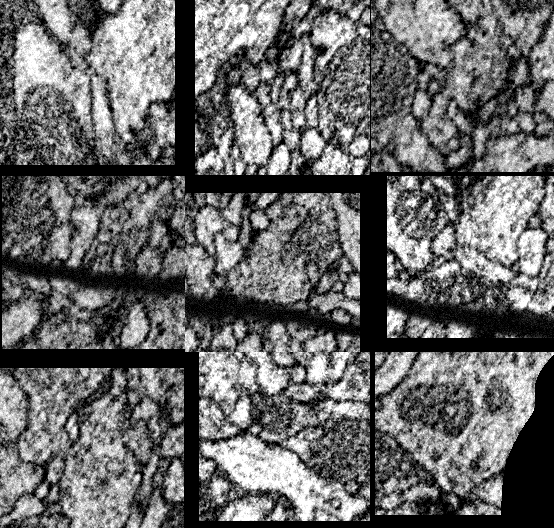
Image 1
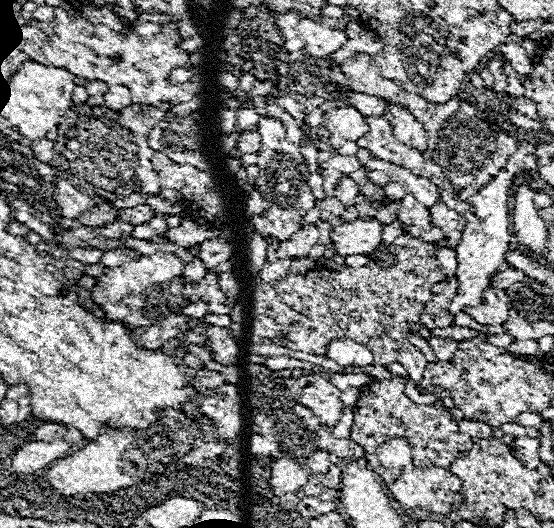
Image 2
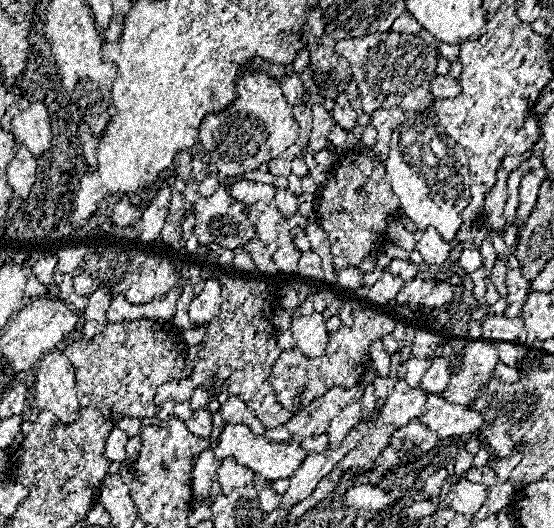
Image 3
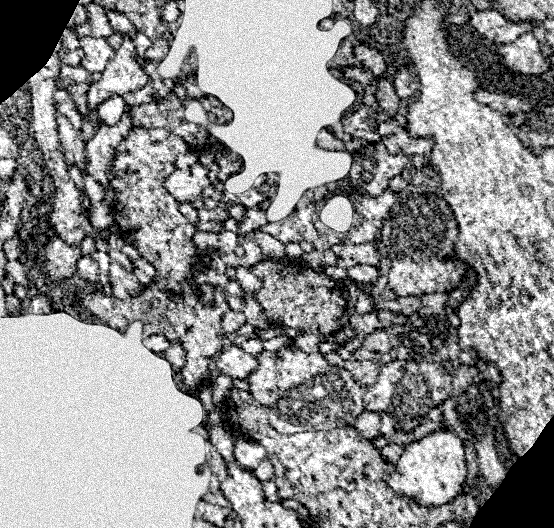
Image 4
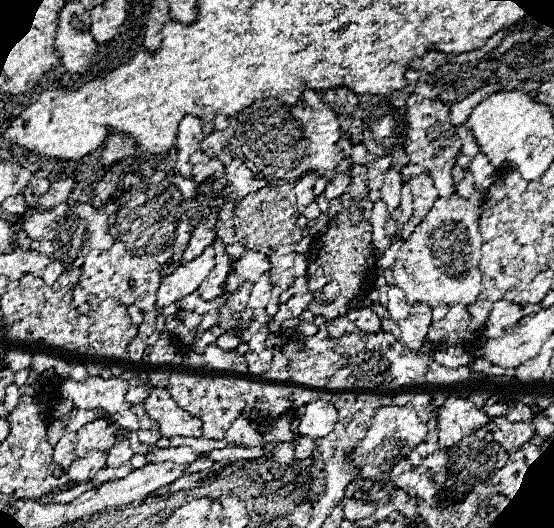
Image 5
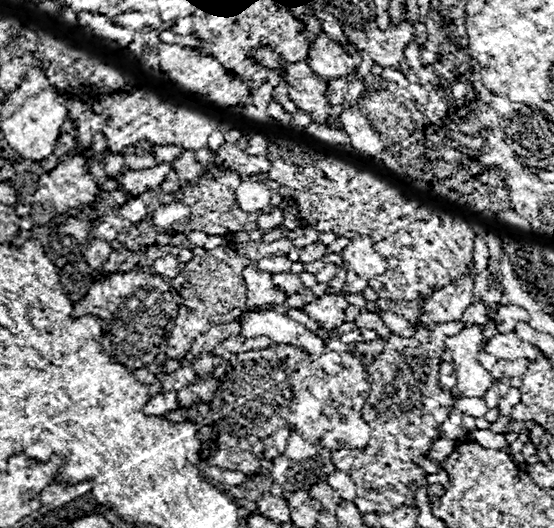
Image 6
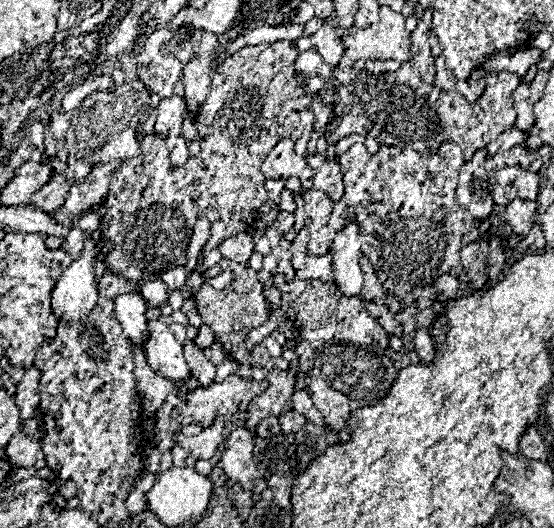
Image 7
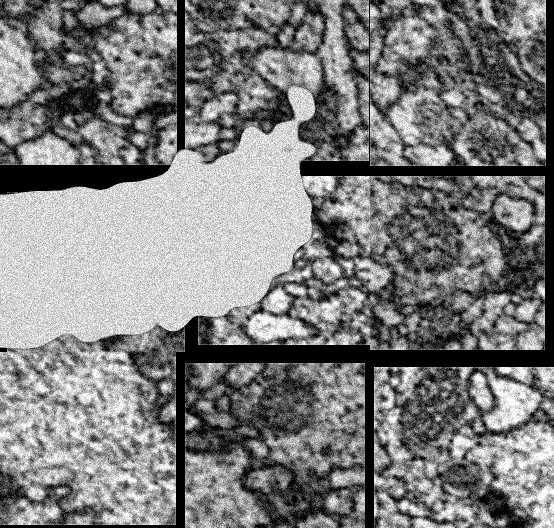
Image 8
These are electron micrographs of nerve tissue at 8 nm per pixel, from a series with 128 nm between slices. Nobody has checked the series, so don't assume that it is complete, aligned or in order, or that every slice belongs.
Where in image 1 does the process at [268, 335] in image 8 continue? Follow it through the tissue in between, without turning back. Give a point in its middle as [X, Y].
[135, 328]

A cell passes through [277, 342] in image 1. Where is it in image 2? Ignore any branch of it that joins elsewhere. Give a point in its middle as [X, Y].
[332, 207]

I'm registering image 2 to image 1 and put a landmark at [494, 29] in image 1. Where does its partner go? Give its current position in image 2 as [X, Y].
[30, 19]

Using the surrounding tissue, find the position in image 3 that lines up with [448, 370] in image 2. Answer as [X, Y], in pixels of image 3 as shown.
[179, 423]

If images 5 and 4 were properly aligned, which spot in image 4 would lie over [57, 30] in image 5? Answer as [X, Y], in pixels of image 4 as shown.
[516, 4]

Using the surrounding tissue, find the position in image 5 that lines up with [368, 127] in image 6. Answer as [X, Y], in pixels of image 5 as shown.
[369, 436]

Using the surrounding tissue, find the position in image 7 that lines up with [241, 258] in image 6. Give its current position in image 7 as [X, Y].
[285, 282]

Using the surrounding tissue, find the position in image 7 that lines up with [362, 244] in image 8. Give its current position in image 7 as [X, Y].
[264, 192]

